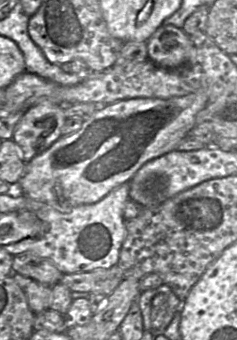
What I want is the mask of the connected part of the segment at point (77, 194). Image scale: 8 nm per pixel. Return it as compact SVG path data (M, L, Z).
M200 87L187 95L169 99L132 98L100 105L90 118L84 120L79 130L61 136L47 150L25 163L16 191L61 213L70 212L79 205L94 204L119 185L129 182L146 162L173 151L195 126L197 113L207 103L207 91Z

